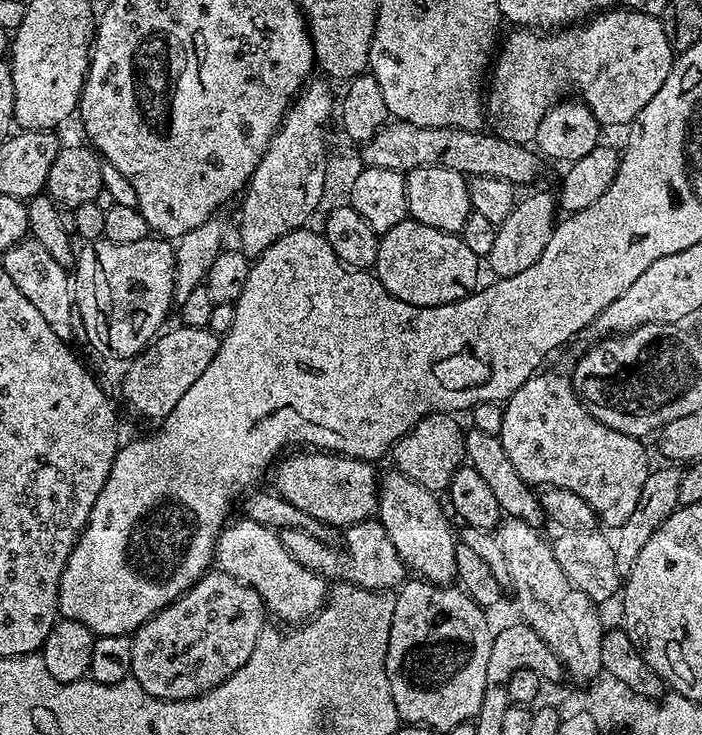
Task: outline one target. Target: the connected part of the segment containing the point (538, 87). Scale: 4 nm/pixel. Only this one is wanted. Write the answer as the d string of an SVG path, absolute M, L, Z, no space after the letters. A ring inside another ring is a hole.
M605 10L589 19L587 22L581 22L575 26L564 26L559 30L553 31L551 34L541 34L539 31L533 30L527 26L517 27L504 40L504 49L498 52L494 63L490 68L490 83L486 88L486 116L493 124L495 135L501 136L504 140L509 140L515 144L531 145L535 141L538 134L538 126L542 122L542 118L546 113L561 103L565 98L573 92L573 97L579 98L583 103L588 105L588 109L594 114L594 118L602 126L608 124L624 124L631 125L636 119L637 114L642 110L642 106L646 106L646 102L650 102L650 98L654 98L654 94L658 94L658 90L662 90L662 82L666 82L666 78L670 74L674 63L674 45L670 39L670 32L667 27L660 25L661 21L654 16L646 14L638 14L637 12L629 12L627 10Z

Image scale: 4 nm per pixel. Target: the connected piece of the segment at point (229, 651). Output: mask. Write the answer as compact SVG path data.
M209 570L190 591L131 633L131 679L159 700L195 700L246 666L266 627L264 616L264 603L253 588L230 574Z

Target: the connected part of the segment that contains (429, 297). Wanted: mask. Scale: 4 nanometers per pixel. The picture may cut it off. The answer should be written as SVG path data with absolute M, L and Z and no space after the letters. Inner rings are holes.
M407 219L389 232L383 233L378 246L378 258L374 275L381 286L394 298L410 302L419 308L433 308L443 304L453 304L477 291L480 280L481 257L470 251L470 246L454 232L443 232L434 226L426 226L414 219Z

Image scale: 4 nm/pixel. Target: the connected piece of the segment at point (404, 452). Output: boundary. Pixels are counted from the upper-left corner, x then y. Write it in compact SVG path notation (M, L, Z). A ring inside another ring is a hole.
M431 412L428 416L423 416L391 449L390 456L396 459L395 471L418 482L418 486L426 486L426 490L437 494L447 493L456 471L466 460L464 454L466 432L465 429L460 429L460 424L456 420L459 419L447 412Z

